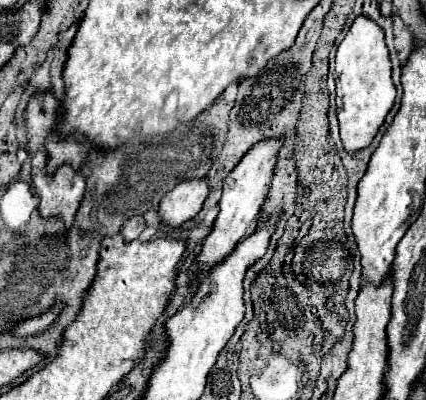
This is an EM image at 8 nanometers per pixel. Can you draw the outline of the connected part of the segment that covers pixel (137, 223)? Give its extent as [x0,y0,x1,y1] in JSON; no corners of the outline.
[119,215,145,241]

